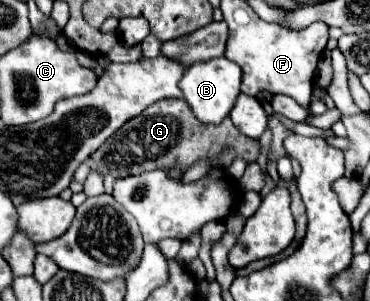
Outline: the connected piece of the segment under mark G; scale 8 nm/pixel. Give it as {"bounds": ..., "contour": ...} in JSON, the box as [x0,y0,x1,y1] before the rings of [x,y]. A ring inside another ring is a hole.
{"bounds":[91,100,259,180],"contour":[[[159,100],[139,116],[127,120],[99,150],[91,154],[91,160],[101,176],[113,176],[115,180],[149,170],[165,170],[171,178],[179,178],[199,160],[207,160],[217,168],[229,168],[237,158],[255,162],[259,150],[259,142],[241,134],[231,118],[225,118],[219,126],[201,124],[185,100]]]}

